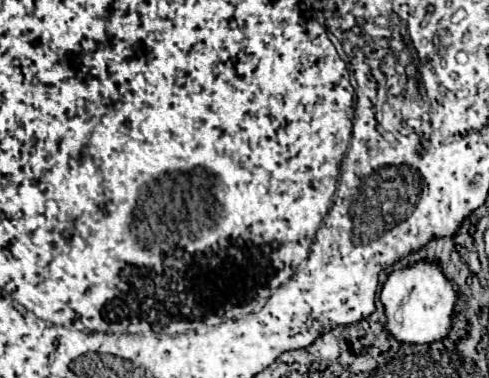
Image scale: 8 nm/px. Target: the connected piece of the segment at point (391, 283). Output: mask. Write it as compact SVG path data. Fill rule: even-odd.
M417 263L413 267L395 271L389 275L381 291L381 301L387 315L387 331L401 343L431 343L447 337L453 319L457 293L453 291L449 279L439 269L429 269Z

